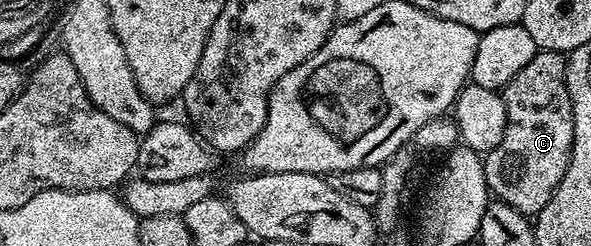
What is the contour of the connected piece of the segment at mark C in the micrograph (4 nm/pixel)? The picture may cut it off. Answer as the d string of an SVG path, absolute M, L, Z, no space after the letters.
M548 49L537 51L517 75L504 89L503 102L507 112L505 136L501 143L493 147L483 157L487 188L498 200L504 201L524 215L537 215L553 199L553 191L557 191L557 183L565 175L571 158L573 147L573 107L567 90L567 57L561 53L554 53Z

